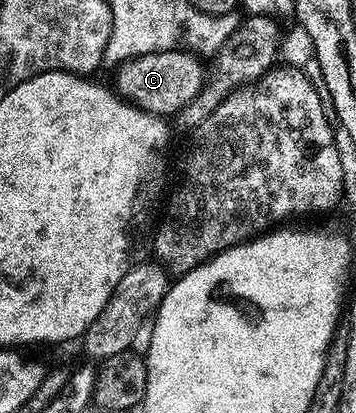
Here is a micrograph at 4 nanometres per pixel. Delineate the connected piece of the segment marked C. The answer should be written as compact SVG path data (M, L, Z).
M184 48L154 51L152 54L143 54L131 58L128 62L119 63L115 67L115 89L141 110L159 112L164 116L190 105L204 86L204 66L195 58L197 56L195 53L182 49Z

